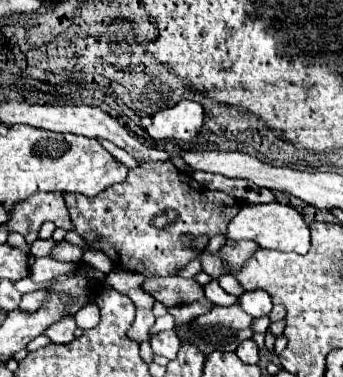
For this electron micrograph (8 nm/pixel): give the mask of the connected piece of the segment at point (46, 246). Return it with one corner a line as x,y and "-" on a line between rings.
48,238
48,240
36,240
34,244
32,244
32,248
30,248
30,252
32,252
32,256
36,256
36,258
40,258
40,256
50,256
50,252
52,252
52,248
56,246
56,242
52,240
52,238

